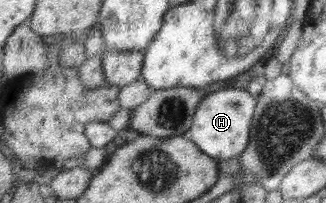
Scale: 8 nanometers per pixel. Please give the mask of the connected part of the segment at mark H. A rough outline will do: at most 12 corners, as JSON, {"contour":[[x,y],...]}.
{"contour":[[215,89],[184,136],[216,160],[250,140],[256,98]]}

